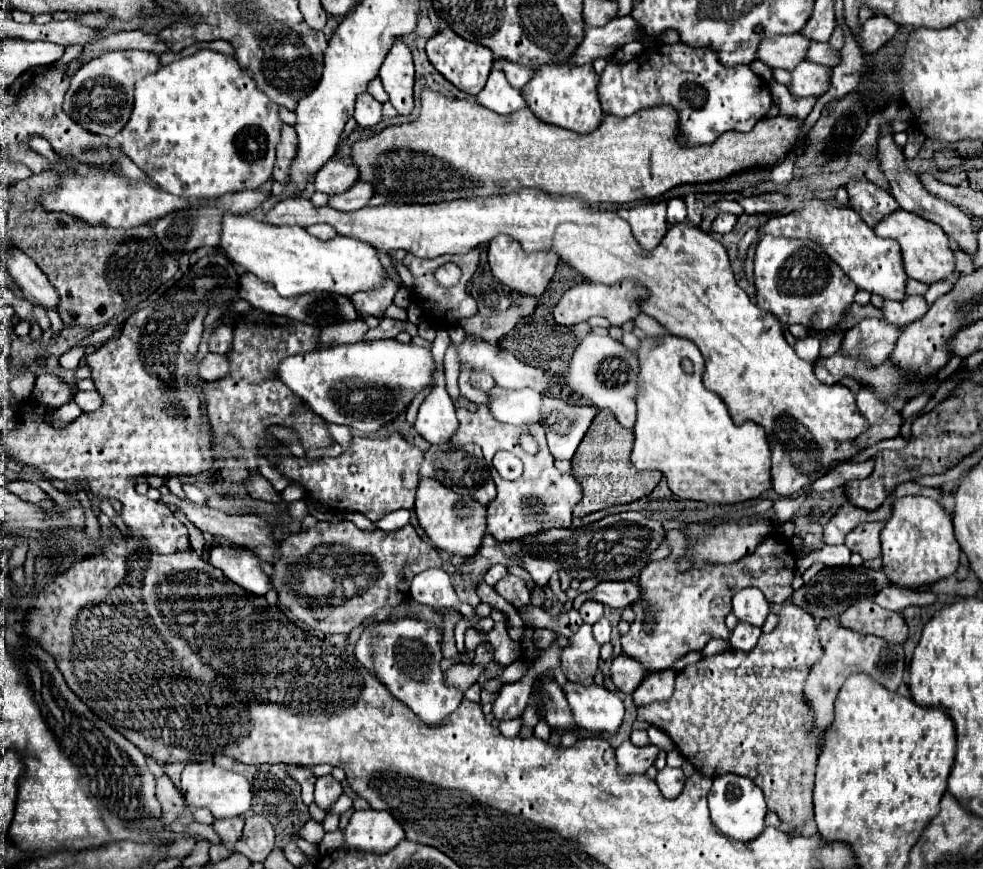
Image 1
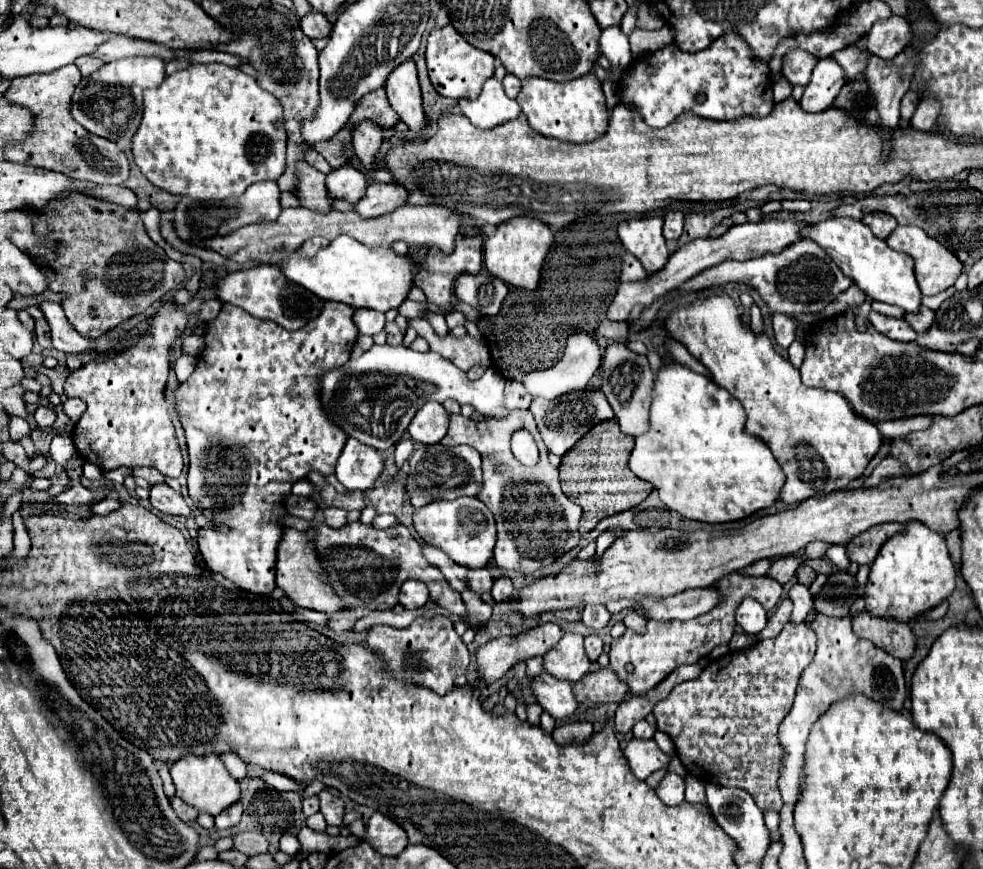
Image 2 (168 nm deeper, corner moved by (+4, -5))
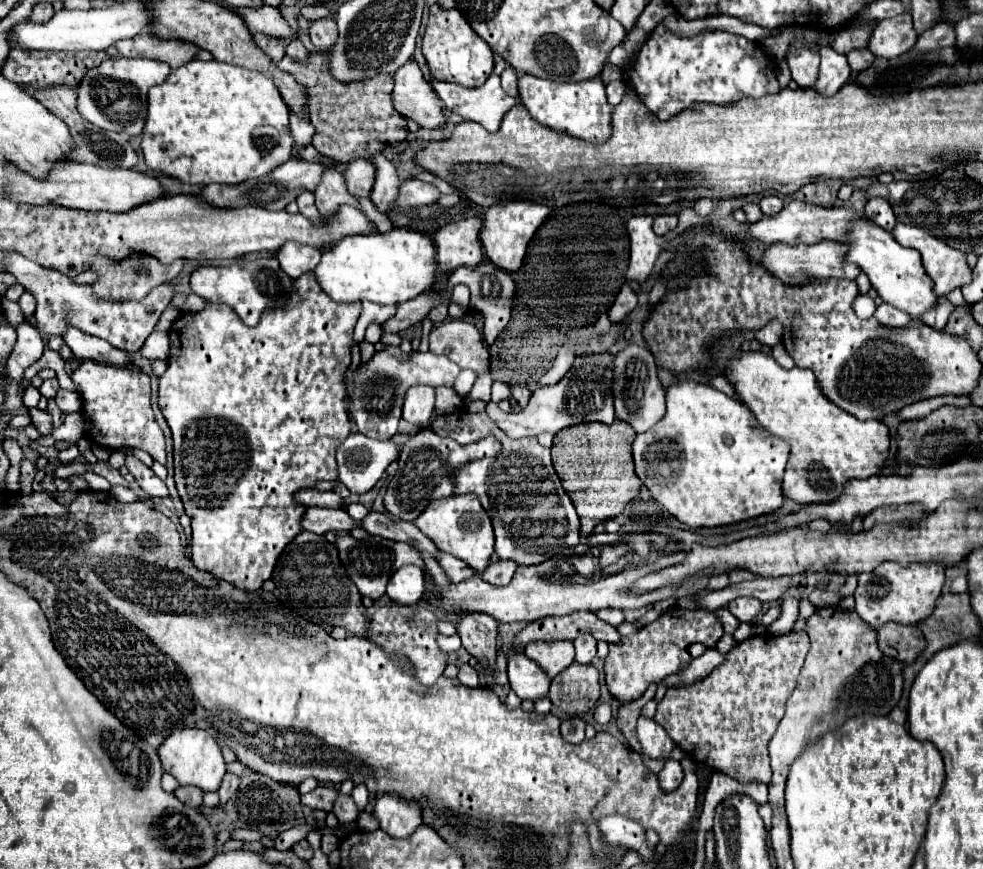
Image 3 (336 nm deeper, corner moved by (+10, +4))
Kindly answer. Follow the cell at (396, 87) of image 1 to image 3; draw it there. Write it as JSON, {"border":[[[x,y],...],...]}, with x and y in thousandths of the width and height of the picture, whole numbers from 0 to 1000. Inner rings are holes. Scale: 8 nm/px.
{"border":[[[416,69],[400,87],[400,122],[408,133],[422,138],[428,147],[447,147],[455,143],[453,122],[438,97],[432,94],[422,69]]]}

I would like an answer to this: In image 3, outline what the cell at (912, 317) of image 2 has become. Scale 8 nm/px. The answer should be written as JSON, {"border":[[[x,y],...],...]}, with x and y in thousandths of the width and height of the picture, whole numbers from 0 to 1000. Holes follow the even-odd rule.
{"border":[[[955,343],[955,350],[953,350],[949,357],[941,359],[937,368],[939,368],[941,373],[953,377],[953,380],[959,380],[959,377],[961,377],[961,371],[965,368],[965,364],[967,364],[969,357],[972,357],[972,352],[969,352],[963,343]]]}

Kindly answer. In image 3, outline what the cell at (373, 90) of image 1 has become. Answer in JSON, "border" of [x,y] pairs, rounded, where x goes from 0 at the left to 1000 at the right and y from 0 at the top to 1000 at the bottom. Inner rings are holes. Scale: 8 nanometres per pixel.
{"border":[[[316,60],[310,74],[288,67],[282,76],[298,85],[302,94],[314,99],[314,138],[320,147],[316,166],[325,173],[325,177],[337,184],[357,186],[363,182],[377,182],[388,175],[390,168],[406,166],[414,159],[414,138],[400,124],[398,117],[398,85],[384,85],[379,90],[369,90],[367,94],[345,94],[339,90],[333,62],[329,60]]]}

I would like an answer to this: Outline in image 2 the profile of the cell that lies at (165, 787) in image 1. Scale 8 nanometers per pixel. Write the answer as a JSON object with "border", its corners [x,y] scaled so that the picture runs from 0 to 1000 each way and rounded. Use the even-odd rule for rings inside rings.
{"border":[[[172,917],[172,924],[174,924],[176,933],[182,938],[182,942],[186,942],[188,947],[196,947],[196,945],[200,942],[200,938],[202,938],[198,929],[190,926],[190,924],[188,924],[188,922],[184,922],[182,917]]]}

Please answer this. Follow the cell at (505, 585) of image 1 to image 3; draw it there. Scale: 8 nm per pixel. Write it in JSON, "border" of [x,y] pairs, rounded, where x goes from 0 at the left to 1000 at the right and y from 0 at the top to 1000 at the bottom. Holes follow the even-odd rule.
{"border":[[[508,644],[508,647],[499,647],[497,654],[489,661],[489,665],[493,665],[493,670],[497,672],[516,672],[522,665],[524,656],[526,656],[524,647]]]}

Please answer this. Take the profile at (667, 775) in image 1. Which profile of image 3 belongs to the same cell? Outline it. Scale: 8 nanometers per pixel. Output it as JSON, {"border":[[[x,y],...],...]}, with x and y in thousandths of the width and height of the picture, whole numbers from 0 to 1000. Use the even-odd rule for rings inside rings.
{"border":[[[681,875],[677,884],[670,888],[670,902],[677,911],[685,911],[695,900],[695,884],[689,875]]]}

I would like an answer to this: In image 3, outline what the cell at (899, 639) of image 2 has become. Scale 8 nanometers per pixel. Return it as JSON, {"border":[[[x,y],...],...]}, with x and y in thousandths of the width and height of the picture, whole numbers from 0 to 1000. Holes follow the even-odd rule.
{"border":[[[904,716],[892,725],[892,736],[896,750],[917,764],[929,764],[929,759],[933,759],[943,743],[941,732],[933,720],[917,720],[910,716]]]}

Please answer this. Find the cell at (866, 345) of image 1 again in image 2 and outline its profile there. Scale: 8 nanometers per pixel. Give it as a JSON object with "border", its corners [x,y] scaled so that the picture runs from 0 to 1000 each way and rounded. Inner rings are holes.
{"border":[[[886,357],[884,368],[896,386],[900,386],[900,388],[904,388],[904,390],[919,392],[919,395],[925,395],[925,392],[931,392],[931,390],[933,390],[933,383],[931,383],[919,367],[898,365],[897,361]]]}

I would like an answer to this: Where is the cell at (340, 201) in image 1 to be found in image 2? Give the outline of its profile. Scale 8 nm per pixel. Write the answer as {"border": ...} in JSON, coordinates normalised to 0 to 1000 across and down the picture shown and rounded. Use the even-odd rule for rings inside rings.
{"border":[[[377,211],[365,234],[361,234],[361,243],[369,250],[386,250],[402,243],[414,229],[414,220],[406,213],[394,211]]]}

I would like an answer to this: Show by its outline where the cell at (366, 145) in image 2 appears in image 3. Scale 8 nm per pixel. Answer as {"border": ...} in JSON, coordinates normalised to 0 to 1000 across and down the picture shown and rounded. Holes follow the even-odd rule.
{"border":[[[381,177],[379,189],[384,191],[384,205],[377,221],[377,232],[388,246],[396,246],[400,232],[404,230],[406,205],[404,205],[402,191],[390,177]]]}

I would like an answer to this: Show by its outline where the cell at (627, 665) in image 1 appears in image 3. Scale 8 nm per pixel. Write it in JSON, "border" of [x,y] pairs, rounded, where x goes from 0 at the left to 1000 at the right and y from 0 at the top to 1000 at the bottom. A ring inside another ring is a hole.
{"border":[[[583,762],[563,780],[561,808],[579,824],[591,824],[609,806],[609,771],[603,764]]]}

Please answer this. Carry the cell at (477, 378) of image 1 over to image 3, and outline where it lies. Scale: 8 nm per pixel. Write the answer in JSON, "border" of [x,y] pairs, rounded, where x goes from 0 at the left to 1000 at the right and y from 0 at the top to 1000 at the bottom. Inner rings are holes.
{"border":[[[469,426],[469,430],[465,433],[465,440],[463,440],[461,449],[463,449],[469,458],[473,458],[473,456],[479,451],[479,446],[481,446],[483,435],[485,435],[485,433],[483,433],[479,426]]]}

